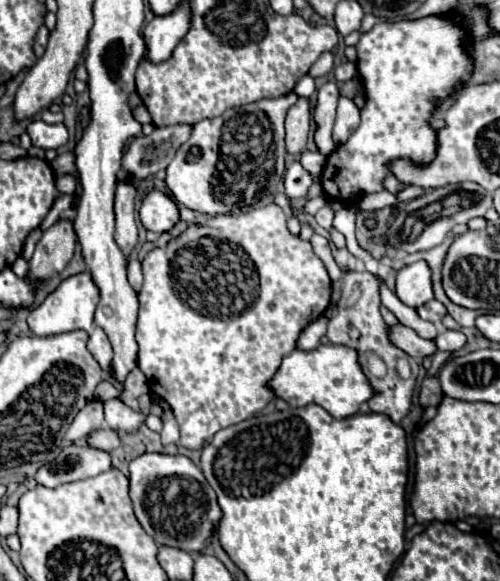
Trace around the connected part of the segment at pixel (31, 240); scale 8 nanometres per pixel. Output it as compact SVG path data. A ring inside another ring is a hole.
M40 228L33 230L26 238L20 256L23 257L25 260L29 261L33 255L37 242L41 239L41 237L42 237L42 230Z

